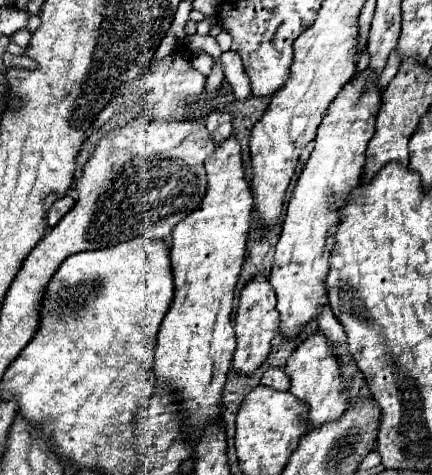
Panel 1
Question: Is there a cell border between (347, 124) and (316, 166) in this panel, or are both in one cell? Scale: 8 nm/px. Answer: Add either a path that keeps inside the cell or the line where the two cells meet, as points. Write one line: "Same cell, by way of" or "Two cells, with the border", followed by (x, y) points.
Same cell, by way of (332, 152)

